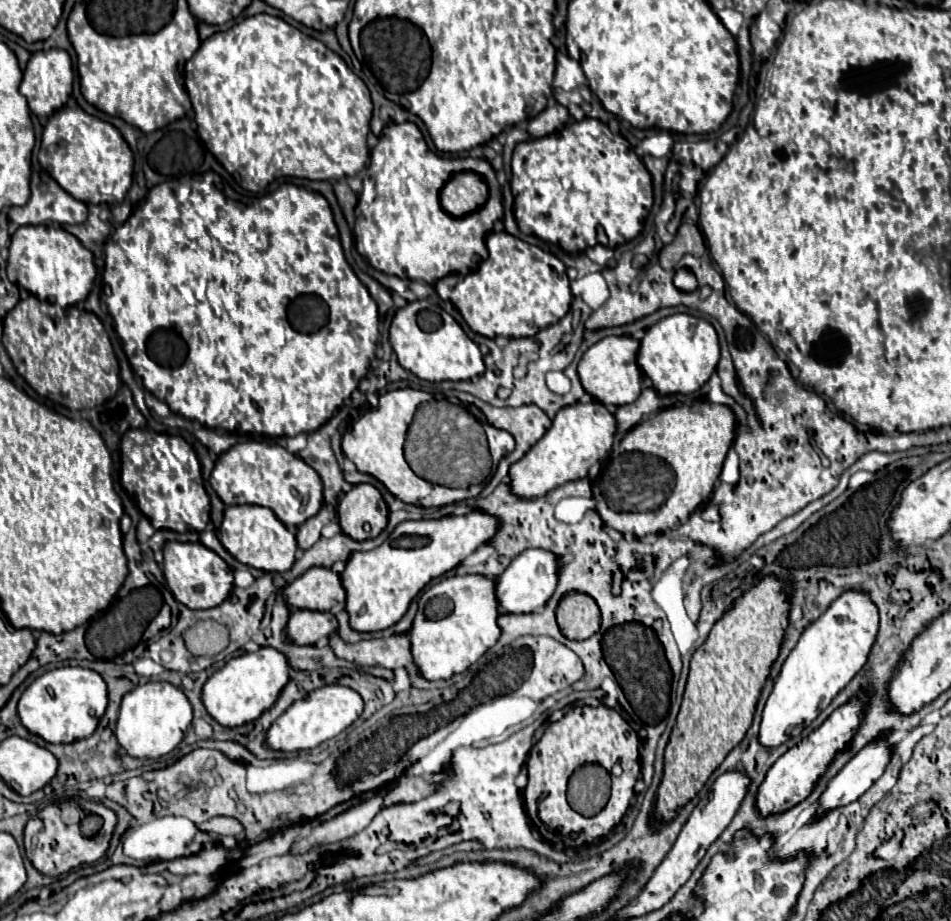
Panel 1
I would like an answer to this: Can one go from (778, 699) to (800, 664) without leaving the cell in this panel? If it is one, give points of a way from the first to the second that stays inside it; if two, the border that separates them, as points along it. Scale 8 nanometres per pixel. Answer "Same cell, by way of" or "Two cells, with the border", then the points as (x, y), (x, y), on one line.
Same cell, by way of (801, 686)

